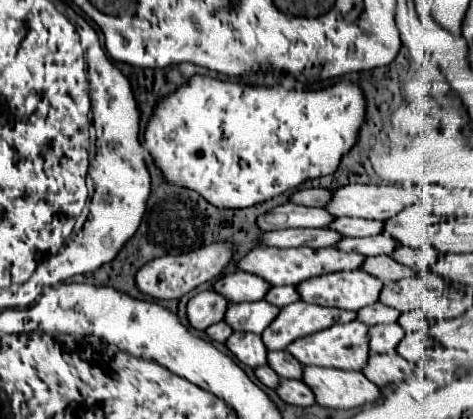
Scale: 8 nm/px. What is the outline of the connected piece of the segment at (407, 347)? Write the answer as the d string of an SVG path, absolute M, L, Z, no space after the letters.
M411 333L411 335L407 335L407 337L399 343L397 353L399 353L401 357L405 357L407 361L413 361L413 363L421 361L423 355L425 355L425 351L429 349L429 347L423 347L425 337L427 337L427 333Z

